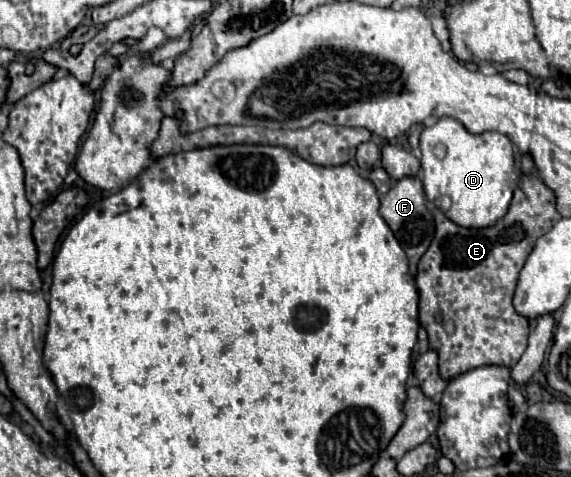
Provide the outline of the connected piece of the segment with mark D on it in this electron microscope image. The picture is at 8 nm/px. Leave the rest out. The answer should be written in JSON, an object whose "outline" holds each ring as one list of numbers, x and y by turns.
{"outline":[[441,117,421,133,421,169,427,199,461,227,491,227,509,209,519,180,511,141,495,131,473,135,453,117]]}

